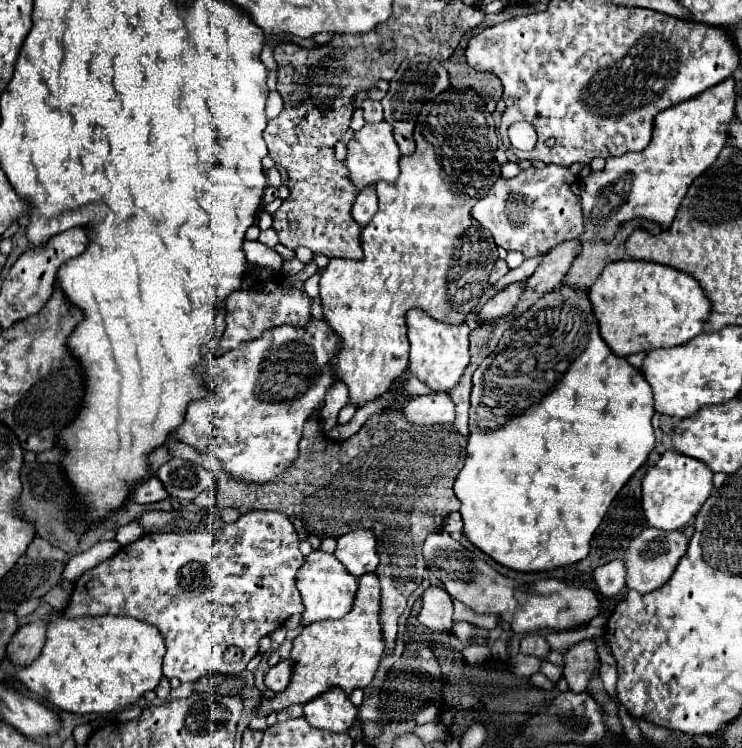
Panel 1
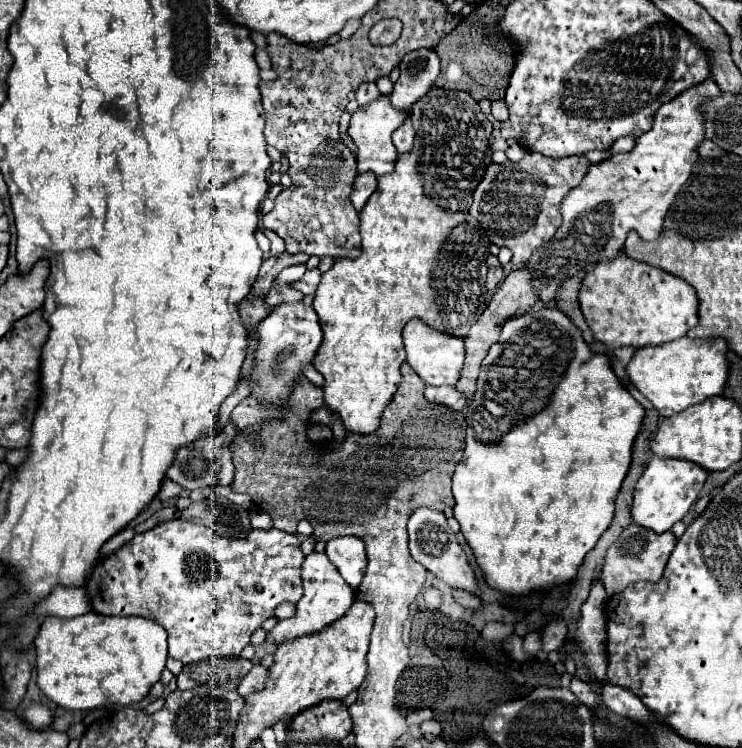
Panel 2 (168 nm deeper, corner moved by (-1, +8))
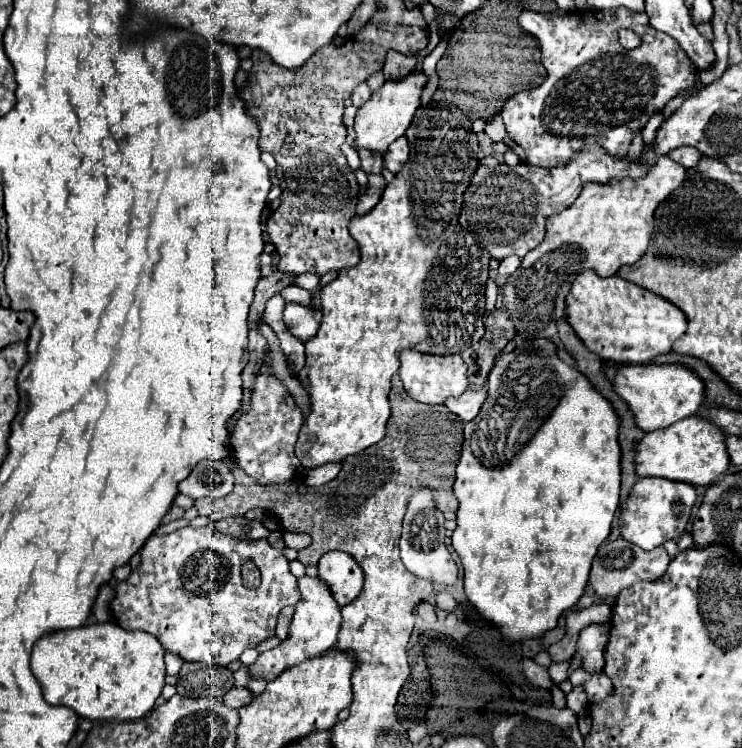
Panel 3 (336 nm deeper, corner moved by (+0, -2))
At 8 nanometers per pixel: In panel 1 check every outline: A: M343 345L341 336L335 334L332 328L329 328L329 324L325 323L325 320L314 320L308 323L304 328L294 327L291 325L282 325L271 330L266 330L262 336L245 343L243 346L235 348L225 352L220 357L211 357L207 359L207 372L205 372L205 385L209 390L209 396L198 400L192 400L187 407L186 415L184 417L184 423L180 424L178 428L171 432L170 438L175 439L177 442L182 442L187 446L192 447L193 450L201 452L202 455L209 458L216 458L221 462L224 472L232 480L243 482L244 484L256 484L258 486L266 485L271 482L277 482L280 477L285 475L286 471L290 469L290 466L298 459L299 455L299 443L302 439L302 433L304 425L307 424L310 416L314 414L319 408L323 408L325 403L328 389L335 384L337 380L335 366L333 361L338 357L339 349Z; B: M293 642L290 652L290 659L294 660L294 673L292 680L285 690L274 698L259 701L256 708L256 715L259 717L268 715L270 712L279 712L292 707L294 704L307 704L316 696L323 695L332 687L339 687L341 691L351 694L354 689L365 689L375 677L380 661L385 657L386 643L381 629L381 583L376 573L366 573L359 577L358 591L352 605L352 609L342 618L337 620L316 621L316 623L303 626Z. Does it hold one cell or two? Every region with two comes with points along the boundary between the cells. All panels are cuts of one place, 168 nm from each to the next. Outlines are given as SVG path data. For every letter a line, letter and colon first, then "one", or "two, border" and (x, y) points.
A: one
B: one

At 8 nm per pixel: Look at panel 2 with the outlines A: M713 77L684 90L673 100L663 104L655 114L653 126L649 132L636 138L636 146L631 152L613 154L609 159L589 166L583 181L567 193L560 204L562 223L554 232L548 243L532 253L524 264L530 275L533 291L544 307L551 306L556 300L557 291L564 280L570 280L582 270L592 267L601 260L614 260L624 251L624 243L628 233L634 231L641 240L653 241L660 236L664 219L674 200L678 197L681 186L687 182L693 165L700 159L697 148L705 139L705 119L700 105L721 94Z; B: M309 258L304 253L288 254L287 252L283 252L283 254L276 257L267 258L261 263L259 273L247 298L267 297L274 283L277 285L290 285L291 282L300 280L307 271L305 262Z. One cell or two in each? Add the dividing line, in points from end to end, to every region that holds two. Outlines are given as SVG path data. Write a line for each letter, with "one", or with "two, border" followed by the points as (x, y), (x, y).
A: one
B: two, border (304, 264), (288, 265), (272, 280), (273, 283)

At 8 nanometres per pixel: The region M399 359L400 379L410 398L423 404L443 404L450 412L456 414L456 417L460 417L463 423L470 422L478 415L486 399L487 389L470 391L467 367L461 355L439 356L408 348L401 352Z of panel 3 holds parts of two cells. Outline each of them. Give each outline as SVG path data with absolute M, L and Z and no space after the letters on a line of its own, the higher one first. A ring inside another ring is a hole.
M408 348L399 355L399 375L410 398L423 404L443 404L447 398L457 397L469 389L467 367L459 354L439 356Z
M486 388L476 391L467 389L467 392L464 392L460 396L447 398L443 405L450 412L456 414L456 417L460 417L463 423L468 423L478 415L480 407L482 407L484 399L486 399L486 395Z

